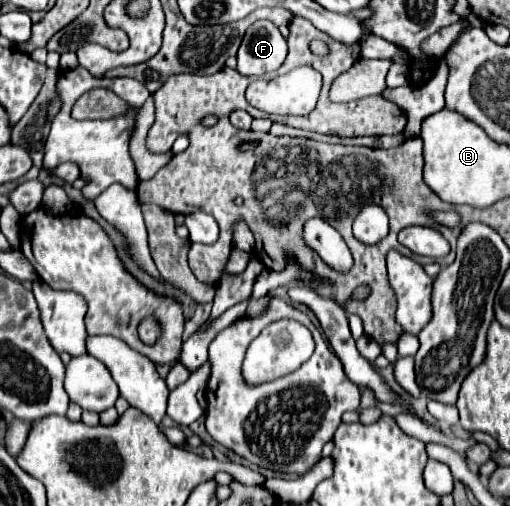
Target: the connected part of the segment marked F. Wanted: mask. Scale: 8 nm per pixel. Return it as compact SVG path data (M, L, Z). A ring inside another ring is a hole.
M269 20L251 24L237 52L237 72L241 76L261 76L277 70L287 56L287 42Z

